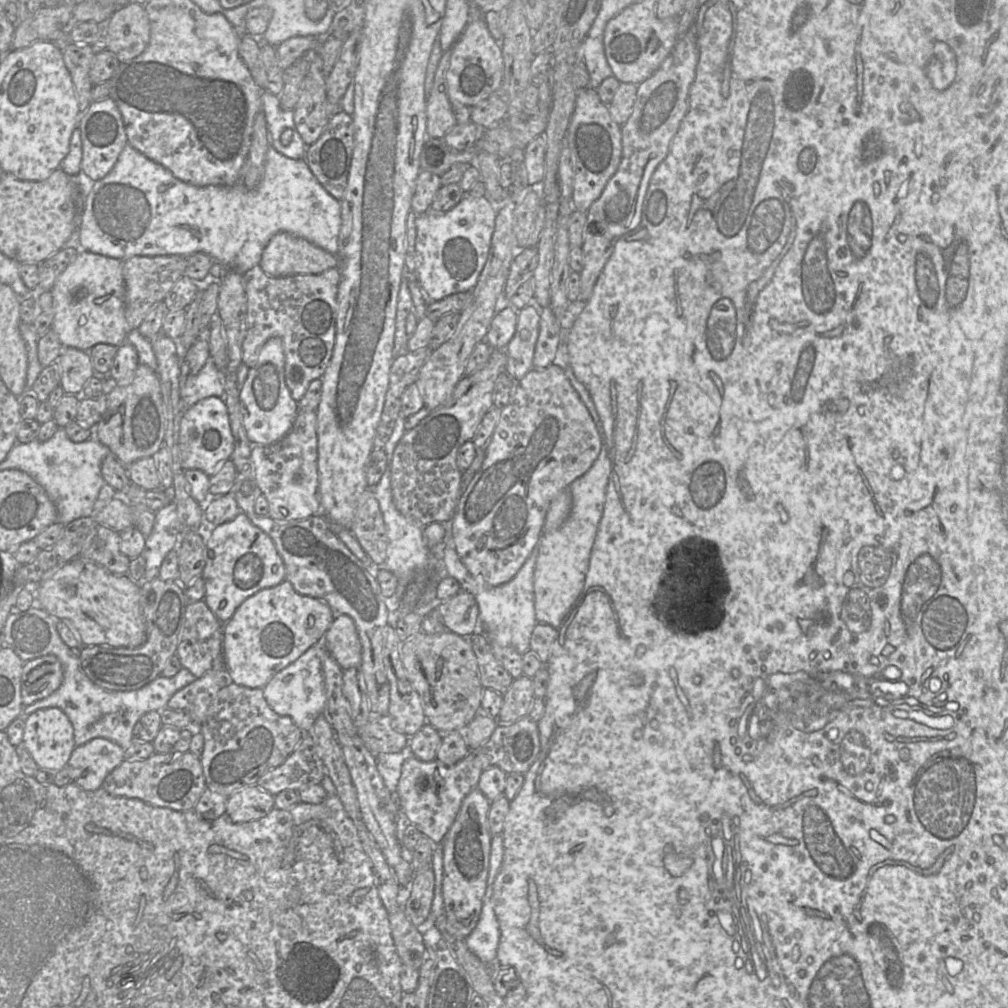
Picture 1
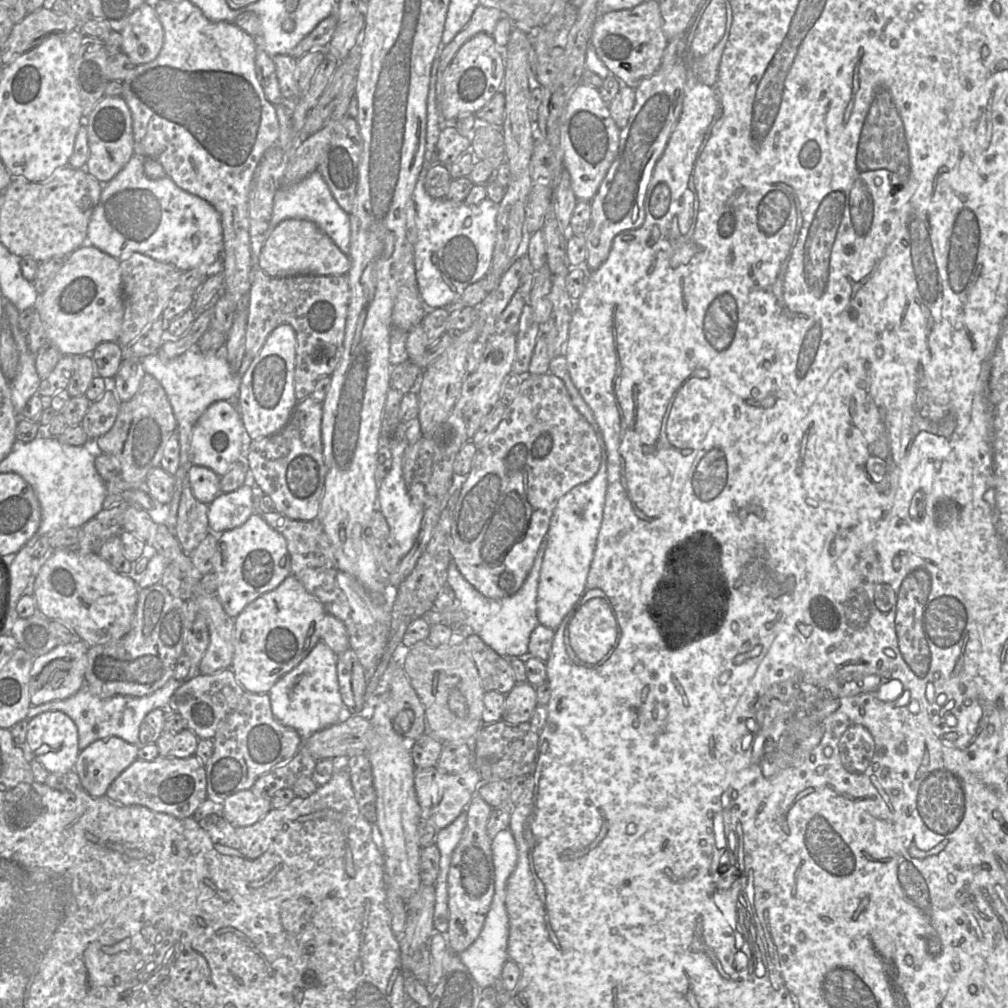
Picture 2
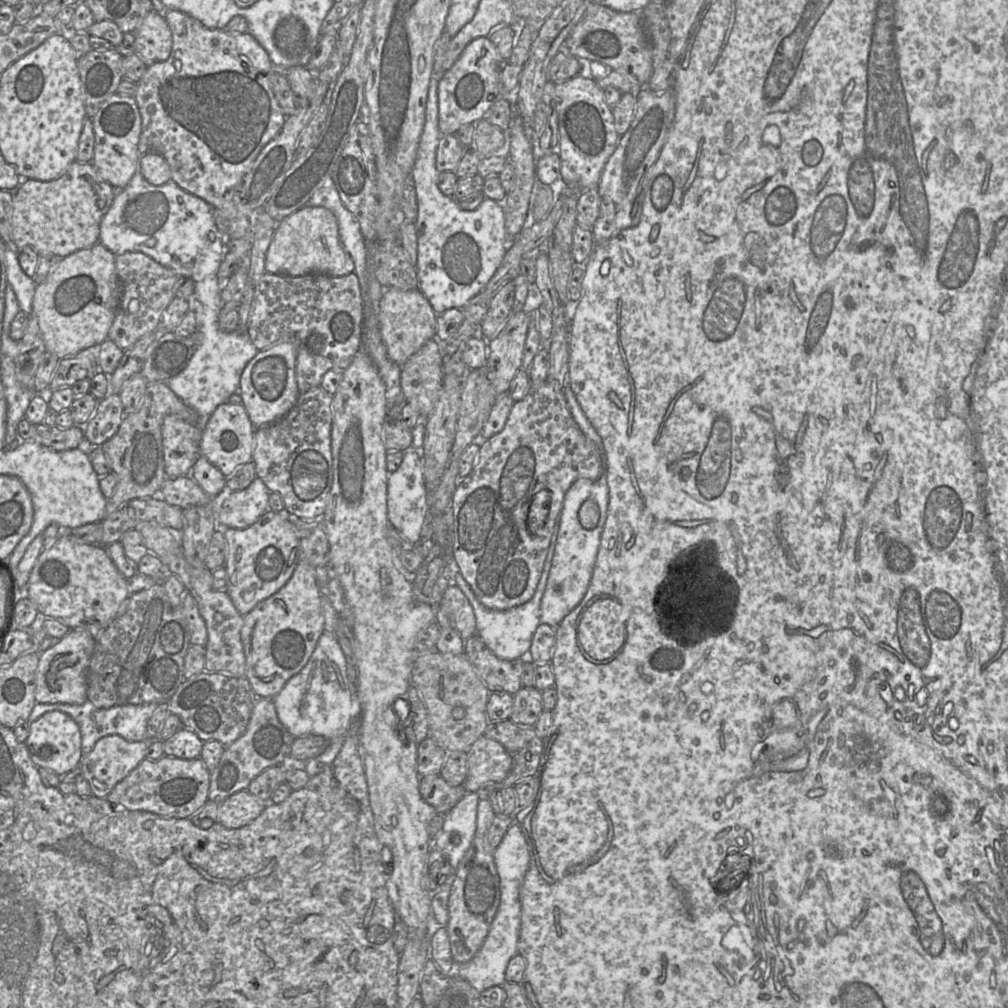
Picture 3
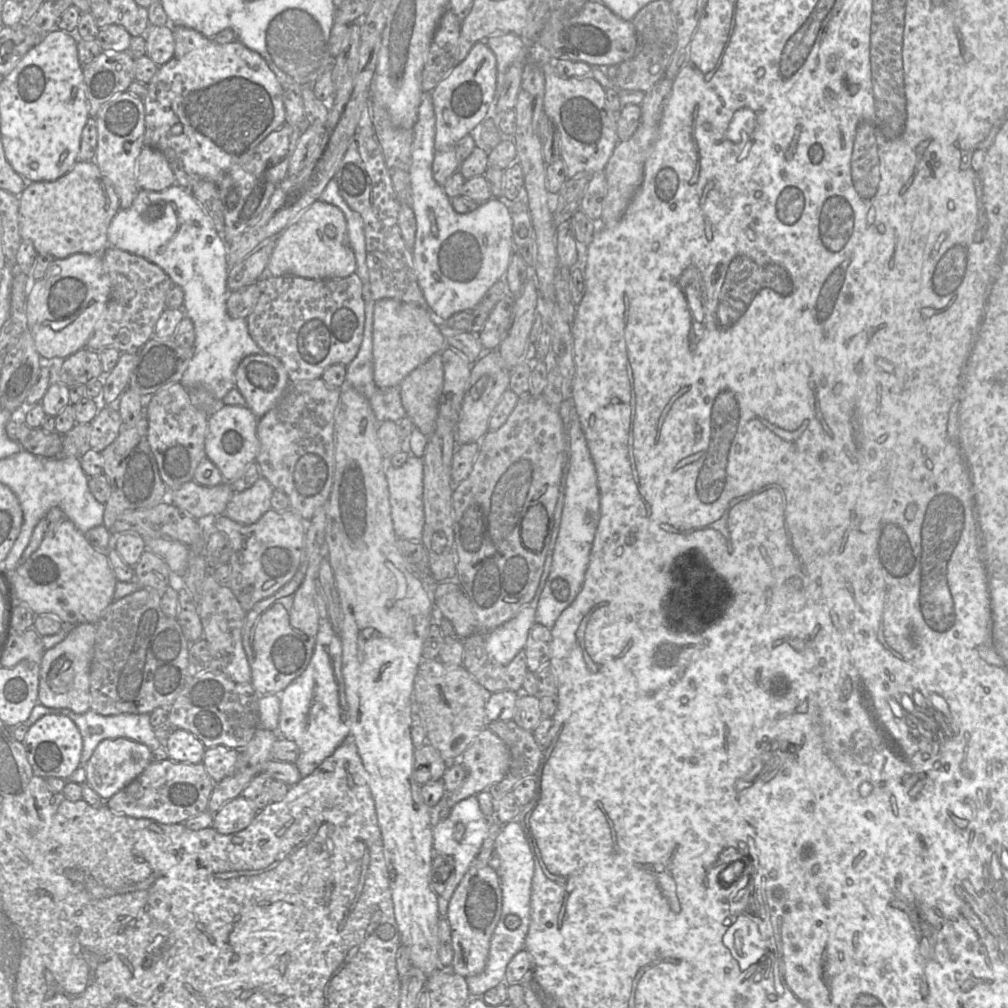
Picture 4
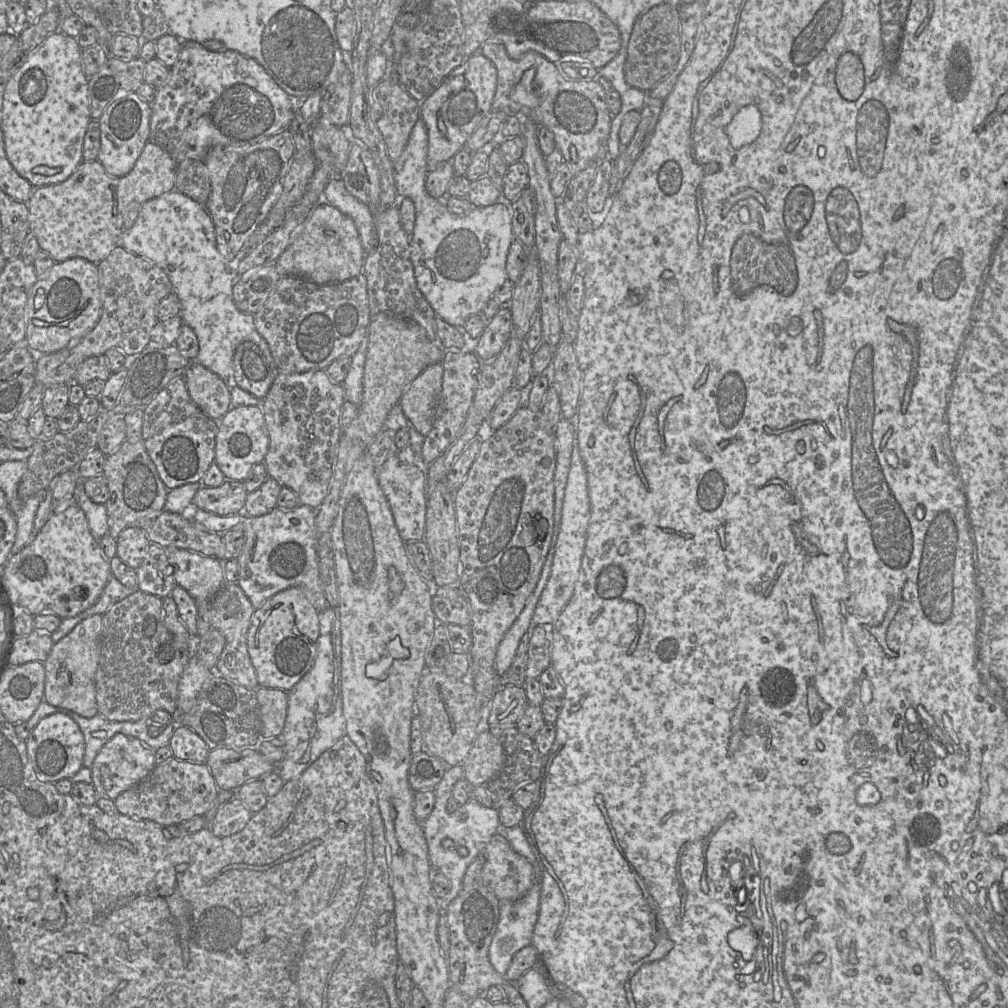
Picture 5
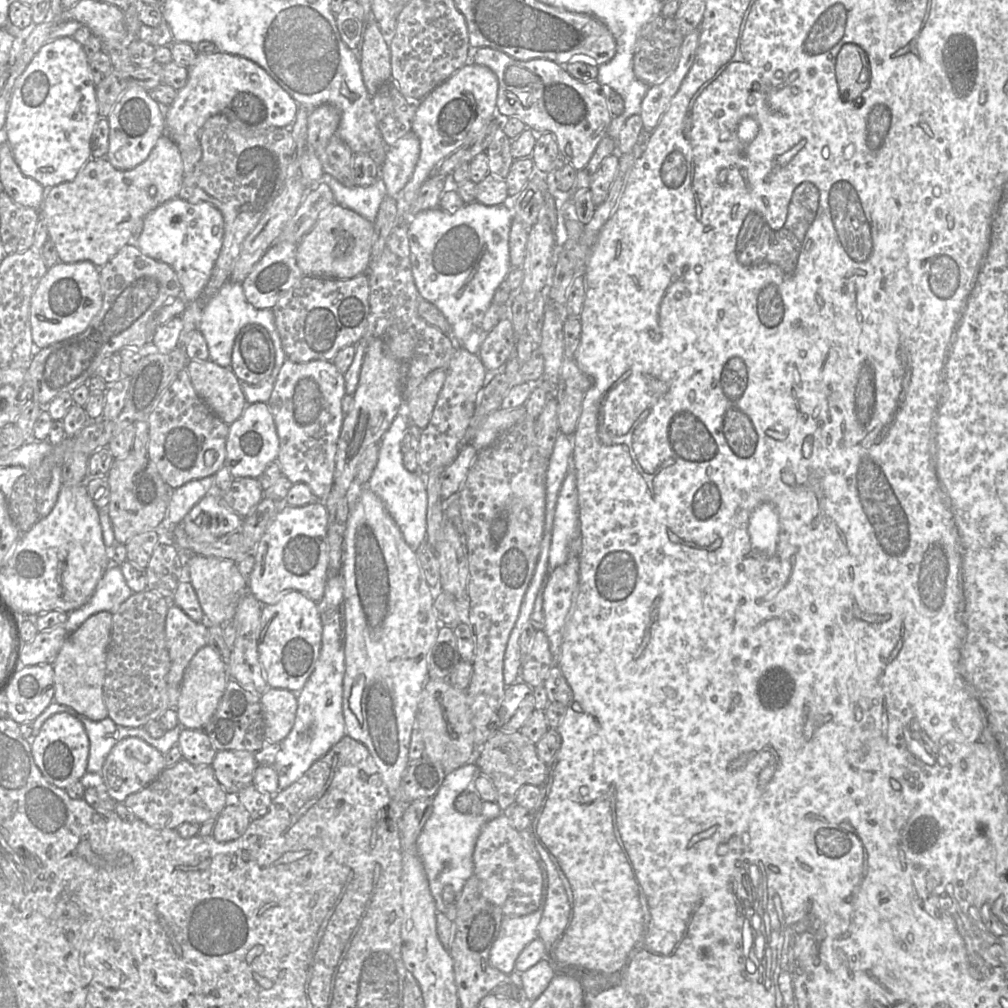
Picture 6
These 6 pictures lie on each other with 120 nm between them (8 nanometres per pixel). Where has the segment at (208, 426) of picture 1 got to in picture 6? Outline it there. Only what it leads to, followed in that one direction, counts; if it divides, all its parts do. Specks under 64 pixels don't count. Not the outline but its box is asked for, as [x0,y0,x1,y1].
[225,402,279,478]

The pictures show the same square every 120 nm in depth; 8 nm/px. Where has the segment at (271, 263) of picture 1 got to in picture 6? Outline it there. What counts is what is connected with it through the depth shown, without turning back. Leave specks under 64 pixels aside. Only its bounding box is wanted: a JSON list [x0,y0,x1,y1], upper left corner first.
[296,204,374,279]

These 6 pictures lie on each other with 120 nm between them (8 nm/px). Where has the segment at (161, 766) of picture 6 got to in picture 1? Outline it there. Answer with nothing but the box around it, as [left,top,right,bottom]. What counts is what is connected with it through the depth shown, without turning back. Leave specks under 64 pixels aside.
[66,738,124,791]

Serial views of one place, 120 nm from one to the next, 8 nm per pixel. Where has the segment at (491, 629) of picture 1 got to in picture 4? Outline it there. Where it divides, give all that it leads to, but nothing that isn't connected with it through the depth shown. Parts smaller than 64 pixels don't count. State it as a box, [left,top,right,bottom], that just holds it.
[484,547,555,665]

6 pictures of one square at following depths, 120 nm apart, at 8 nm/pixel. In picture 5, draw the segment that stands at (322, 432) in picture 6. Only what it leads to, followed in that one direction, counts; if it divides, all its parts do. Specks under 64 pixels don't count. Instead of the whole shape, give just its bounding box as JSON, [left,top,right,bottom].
[261,370,345,509]

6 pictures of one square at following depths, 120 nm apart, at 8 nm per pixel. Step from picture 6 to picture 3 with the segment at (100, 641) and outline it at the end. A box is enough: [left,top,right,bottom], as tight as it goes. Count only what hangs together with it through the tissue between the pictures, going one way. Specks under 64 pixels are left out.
[36,629,95,705]

